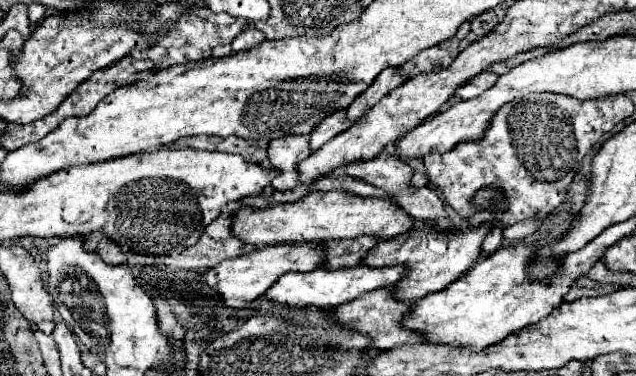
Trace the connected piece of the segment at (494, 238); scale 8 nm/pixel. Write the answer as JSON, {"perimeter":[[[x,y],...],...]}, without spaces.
{"perimeter":[[[493,227],[493,231],[485,237],[483,241],[483,251],[485,253],[495,253],[499,247],[501,247],[501,241],[503,241],[503,231],[501,227]]]}

